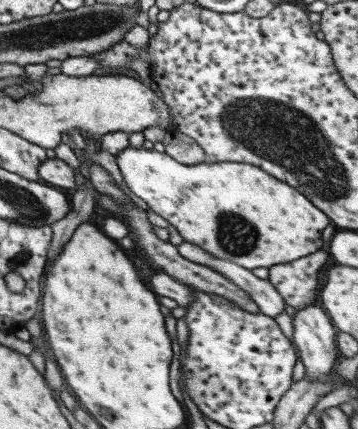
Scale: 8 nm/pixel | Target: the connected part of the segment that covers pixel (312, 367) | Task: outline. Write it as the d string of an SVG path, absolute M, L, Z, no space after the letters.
M311 304L303 309L295 310L292 321L292 339L295 345L296 355L304 365L305 377L310 380L324 380L333 375L333 367L339 357L335 346L337 330L333 327L328 315L323 313L324 309Z

